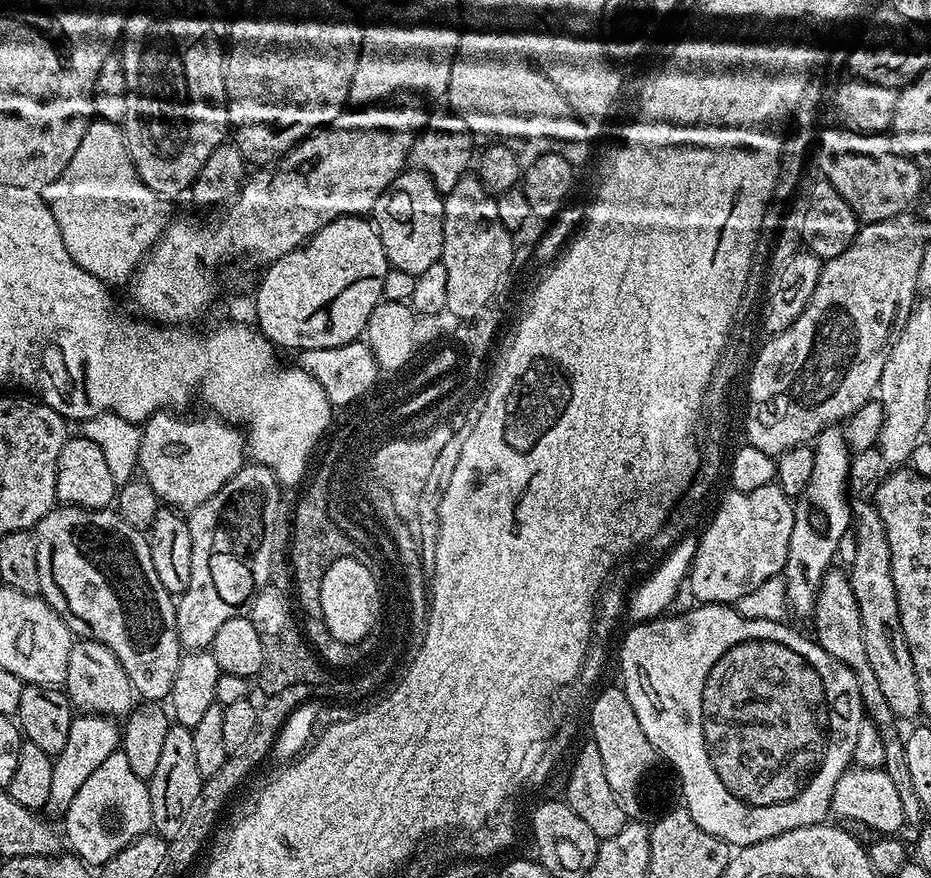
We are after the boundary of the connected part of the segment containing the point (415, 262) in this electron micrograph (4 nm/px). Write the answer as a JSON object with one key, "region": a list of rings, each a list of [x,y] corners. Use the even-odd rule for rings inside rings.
{"region":[[[405,170],[374,202],[370,219],[375,224],[391,267],[417,276],[430,266],[441,263],[444,255],[444,196],[419,170]]]}

